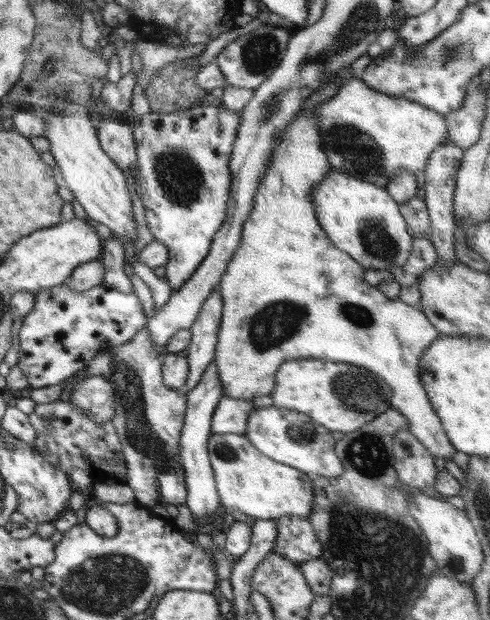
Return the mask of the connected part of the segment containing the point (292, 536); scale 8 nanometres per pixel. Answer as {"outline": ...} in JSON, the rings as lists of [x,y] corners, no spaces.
{"outline":[[[283,516],[277,520],[277,541],[273,553],[283,555],[294,566],[301,567],[309,559],[321,559],[322,549],[309,518]]]}

